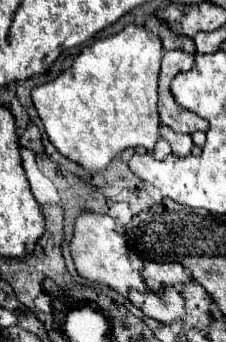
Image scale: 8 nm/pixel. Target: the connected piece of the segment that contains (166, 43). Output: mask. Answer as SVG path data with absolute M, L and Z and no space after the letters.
M159 19L158 34L164 50L183 50L183 52L187 52L187 54L195 54L195 50L197 50L193 39L173 33L167 25Z

